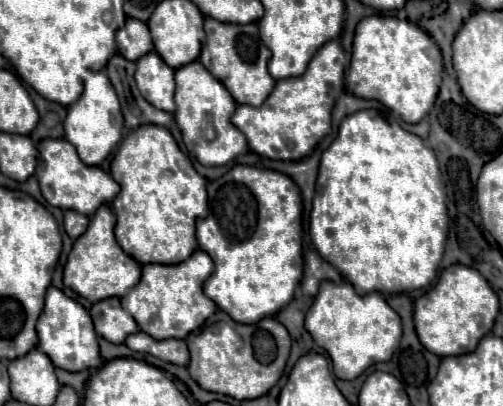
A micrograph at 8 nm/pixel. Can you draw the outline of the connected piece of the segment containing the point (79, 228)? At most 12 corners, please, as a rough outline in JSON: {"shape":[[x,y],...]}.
{"shape":[[68,210],[64,214],[64,230],[72,240],[86,232],[86,216]]}

